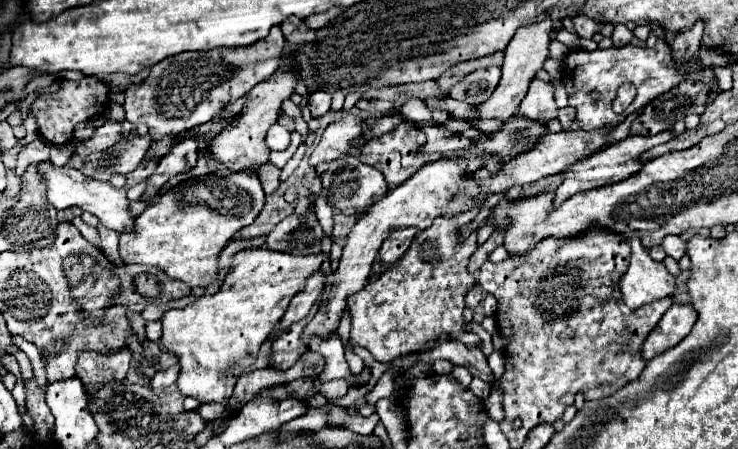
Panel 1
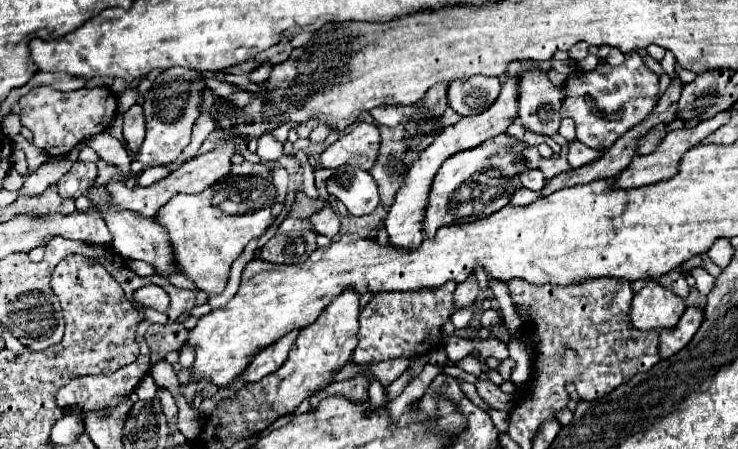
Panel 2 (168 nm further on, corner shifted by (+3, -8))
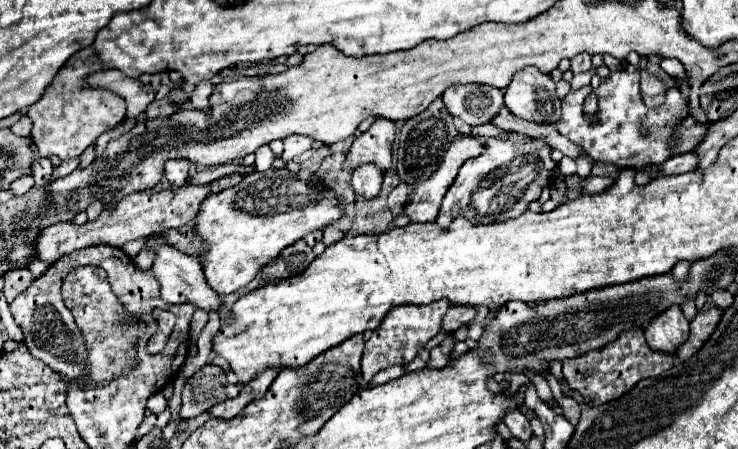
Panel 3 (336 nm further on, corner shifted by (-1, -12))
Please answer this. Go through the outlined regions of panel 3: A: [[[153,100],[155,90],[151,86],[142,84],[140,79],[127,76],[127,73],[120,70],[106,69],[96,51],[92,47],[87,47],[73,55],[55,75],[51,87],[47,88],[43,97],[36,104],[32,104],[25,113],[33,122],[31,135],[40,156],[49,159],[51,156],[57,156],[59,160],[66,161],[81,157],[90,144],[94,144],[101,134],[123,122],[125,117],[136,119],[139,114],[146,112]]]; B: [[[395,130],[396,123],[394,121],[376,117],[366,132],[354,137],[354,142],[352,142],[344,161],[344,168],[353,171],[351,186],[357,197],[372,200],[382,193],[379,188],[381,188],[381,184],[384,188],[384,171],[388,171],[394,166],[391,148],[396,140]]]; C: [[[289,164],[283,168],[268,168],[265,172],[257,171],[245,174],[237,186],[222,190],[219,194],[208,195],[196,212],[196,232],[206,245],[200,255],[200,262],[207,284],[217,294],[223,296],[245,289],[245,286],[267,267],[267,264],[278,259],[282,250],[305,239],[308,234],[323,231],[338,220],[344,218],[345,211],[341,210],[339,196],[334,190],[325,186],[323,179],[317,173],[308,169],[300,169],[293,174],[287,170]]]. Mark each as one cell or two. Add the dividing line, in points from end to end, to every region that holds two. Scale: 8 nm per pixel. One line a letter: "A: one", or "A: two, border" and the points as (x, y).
A: two, border (106, 70), (92, 73), (87, 78), (87, 83), (118, 94), (124, 100), (126, 116)
B: two, border (384, 170), (374, 163), (368, 162), (360, 164), (354, 171)
C: one

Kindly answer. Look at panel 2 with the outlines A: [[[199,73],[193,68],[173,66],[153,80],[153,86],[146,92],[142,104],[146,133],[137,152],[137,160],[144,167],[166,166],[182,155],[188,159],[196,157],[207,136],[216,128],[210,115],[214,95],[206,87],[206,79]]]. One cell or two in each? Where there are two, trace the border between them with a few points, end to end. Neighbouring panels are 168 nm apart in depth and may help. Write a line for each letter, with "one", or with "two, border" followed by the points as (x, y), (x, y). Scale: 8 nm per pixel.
A: two, border (207, 88), (203, 94), (202, 109), (191, 129), (190, 140), (181, 151), (182, 154)

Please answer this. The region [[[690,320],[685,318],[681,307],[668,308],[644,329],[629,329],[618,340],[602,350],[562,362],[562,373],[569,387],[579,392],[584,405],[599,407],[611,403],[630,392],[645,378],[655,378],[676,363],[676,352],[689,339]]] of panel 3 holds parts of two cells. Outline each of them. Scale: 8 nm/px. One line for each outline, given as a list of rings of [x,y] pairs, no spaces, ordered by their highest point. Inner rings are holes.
[[[681,307],[668,308],[662,315],[657,316],[651,323],[644,328],[644,335],[647,345],[655,352],[664,352],[664,354],[676,355],[679,347],[689,339],[690,320],[685,318]]]
[[[629,329],[622,333],[618,340],[606,345],[602,350],[565,360],[562,362],[562,373],[569,387],[581,394],[584,405],[599,407],[626,395],[641,380],[655,378],[670,370],[676,361],[672,354],[653,351],[647,345],[644,329]]]

